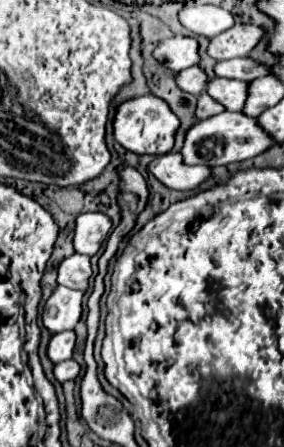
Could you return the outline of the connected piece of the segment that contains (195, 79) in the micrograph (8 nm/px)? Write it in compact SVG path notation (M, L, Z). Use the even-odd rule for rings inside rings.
M190 67L186 71L180 71L176 75L176 85L186 91L186 93L192 93L192 95L198 95L206 89L206 73L198 67Z

